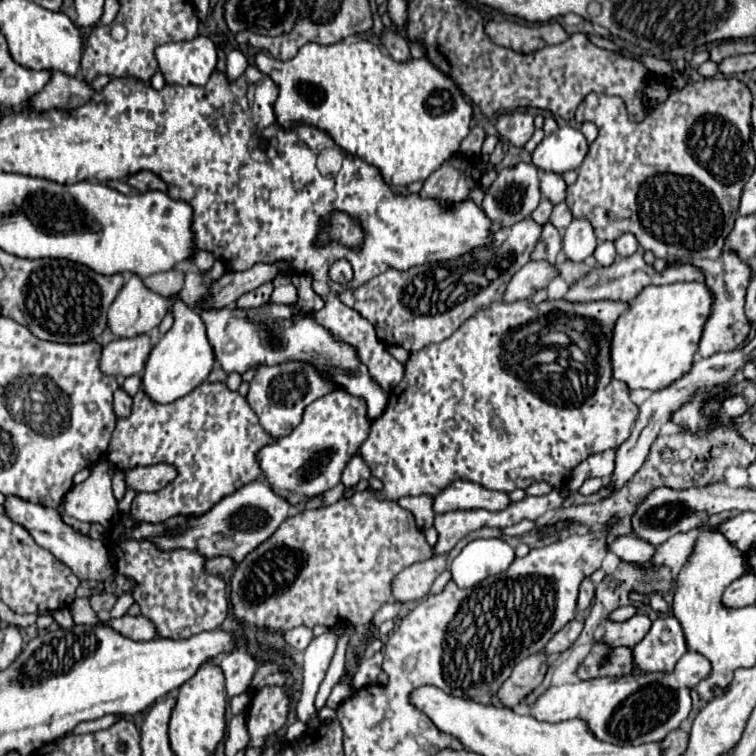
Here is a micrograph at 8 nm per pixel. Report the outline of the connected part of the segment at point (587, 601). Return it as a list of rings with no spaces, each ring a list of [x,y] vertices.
[[[585,578],[585,580],[581,582],[581,588],[579,588],[579,600],[577,600],[579,612],[587,610],[587,608],[591,606],[593,598],[595,598],[595,584],[591,582],[591,578]]]

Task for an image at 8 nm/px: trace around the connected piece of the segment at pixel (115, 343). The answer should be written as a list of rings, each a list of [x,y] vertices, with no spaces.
[[[135,336],[135,338],[117,338],[103,346],[99,358],[99,370],[113,378],[127,378],[143,372],[145,360],[151,352],[149,336]]]

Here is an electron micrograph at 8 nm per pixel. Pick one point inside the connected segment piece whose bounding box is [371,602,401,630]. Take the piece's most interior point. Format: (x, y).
(390, 610)

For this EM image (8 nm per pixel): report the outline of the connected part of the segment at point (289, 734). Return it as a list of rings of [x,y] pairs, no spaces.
[[[295,720],[289,728],[287,728],[287,732],[285,732],[285,740],[287,742],[293,742],[293,740],[299,740],[301,736],[303,736],[303,732],[307,730],[307,726],[303,724],[303,722],[299,722],[299,720]]]

